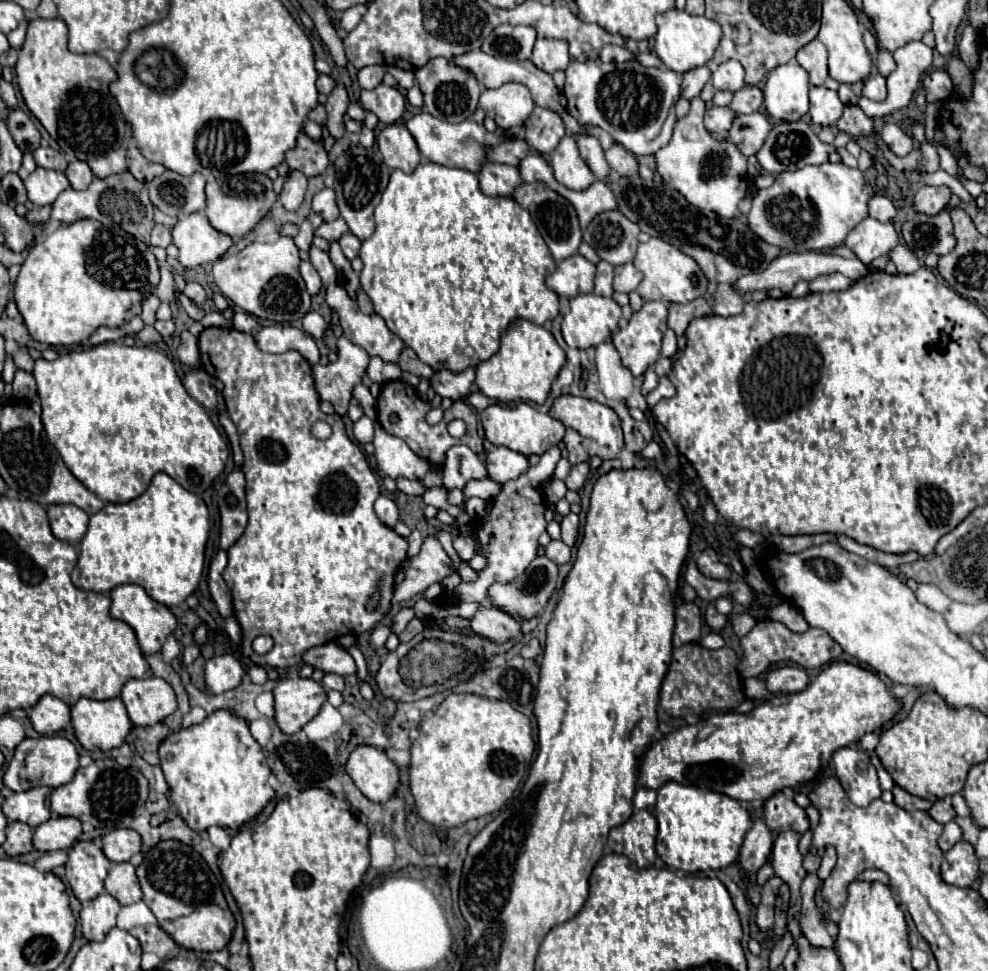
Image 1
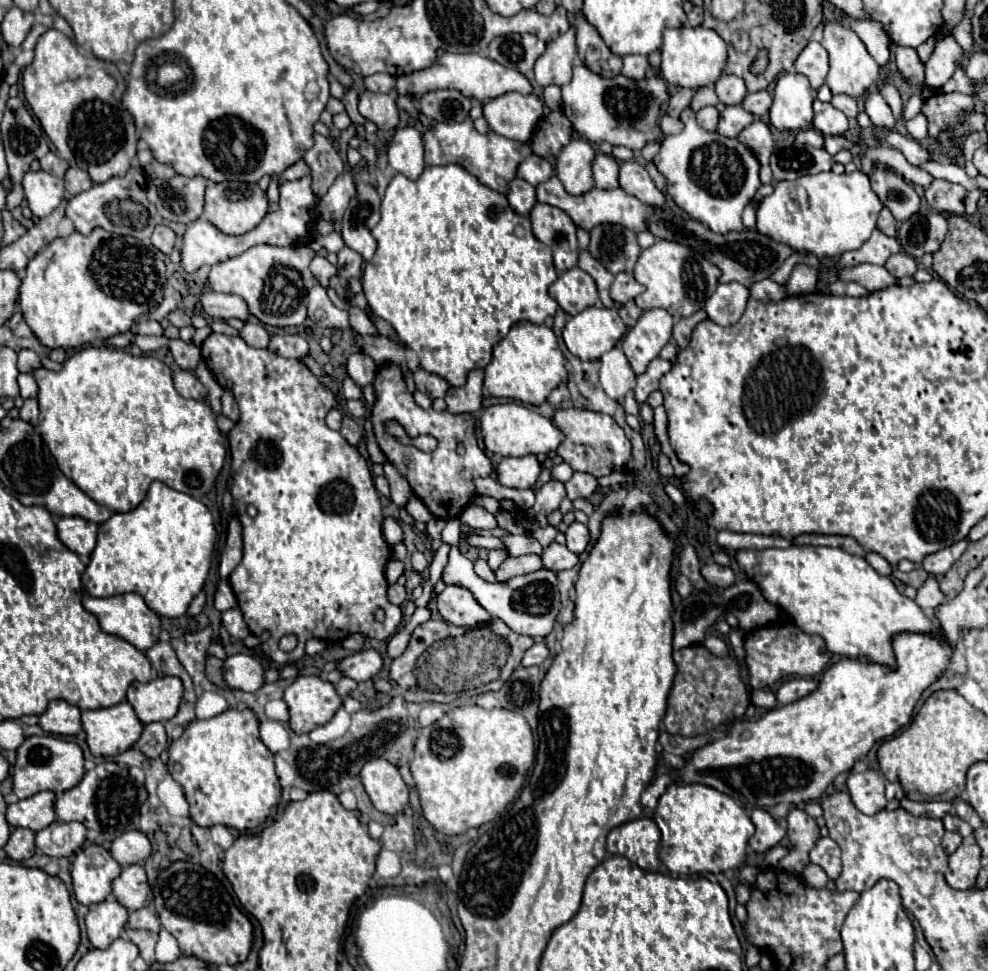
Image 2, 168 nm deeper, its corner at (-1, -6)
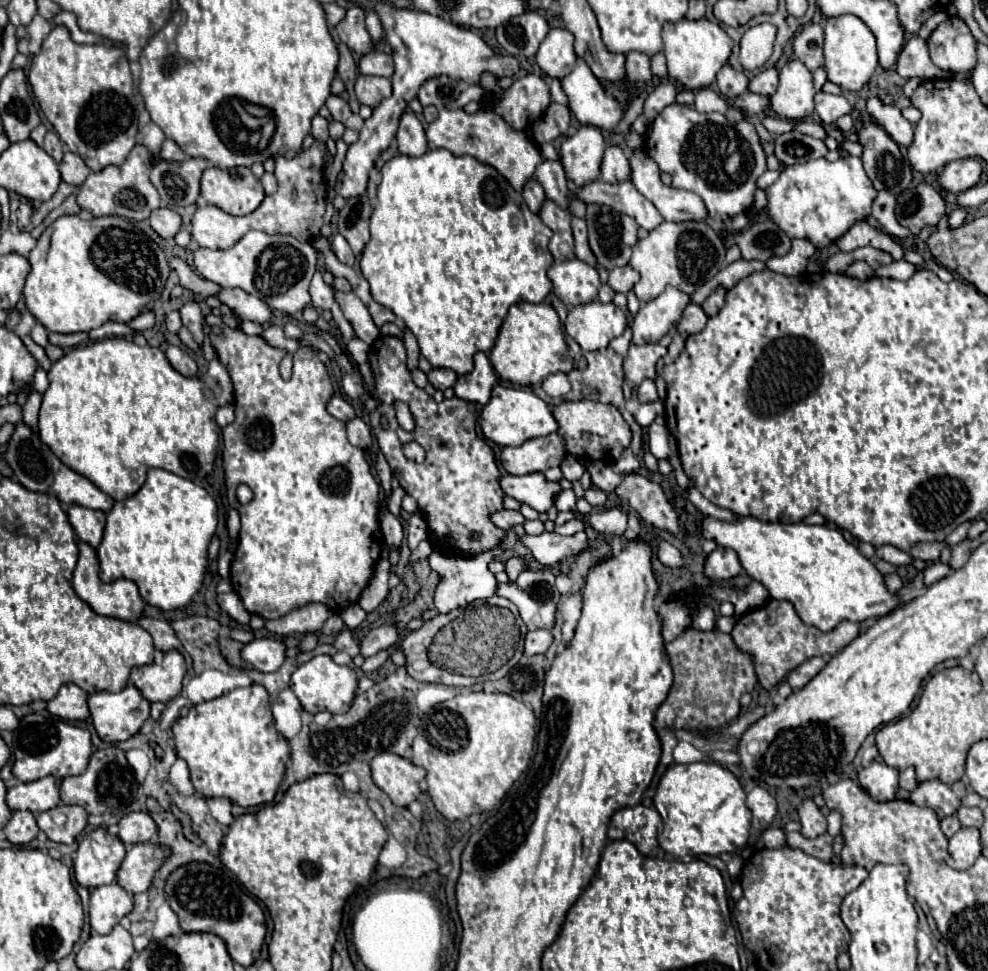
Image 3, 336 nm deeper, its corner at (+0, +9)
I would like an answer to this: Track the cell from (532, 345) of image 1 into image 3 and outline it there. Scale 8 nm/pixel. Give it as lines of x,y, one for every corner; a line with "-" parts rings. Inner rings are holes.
544,302
514,304
508,310
504,324
500,328
500,334
494,342
494,348
490,352
490,362
502,380
512,382
516,386
540,384
548,374
570,372
572,358
566,354
566,342
564,342
564,334
562,334
556,310

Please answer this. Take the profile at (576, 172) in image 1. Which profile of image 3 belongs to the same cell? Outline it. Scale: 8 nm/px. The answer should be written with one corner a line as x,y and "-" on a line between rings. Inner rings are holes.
582,126
574,136
566,138
560,148
560,160
566,176
576,184
588,184
600,176
600,162
606,144
602,132
594,126

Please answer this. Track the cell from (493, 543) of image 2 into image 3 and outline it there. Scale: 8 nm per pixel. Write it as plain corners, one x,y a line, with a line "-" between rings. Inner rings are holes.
542,532
538,536
524,534
524,536
518,536
518,542
522,542
540,564
552,566
584,550
586,532
576,532
574,536
560,536
556,532

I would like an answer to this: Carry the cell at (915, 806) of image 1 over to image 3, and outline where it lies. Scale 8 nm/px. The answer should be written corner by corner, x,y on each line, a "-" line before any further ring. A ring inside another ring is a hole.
938,780
922,782
910,792
910,802
918,806
934,808
942,818
952,816
960,806
960,798
966,794
966,786
962,782
942,784

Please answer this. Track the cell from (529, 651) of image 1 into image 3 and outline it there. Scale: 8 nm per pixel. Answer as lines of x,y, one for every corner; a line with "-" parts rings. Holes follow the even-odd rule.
534,630
534,632
528,632
526,638
524,638
524,654
526,656
544,654
550,644
552,644
550,630

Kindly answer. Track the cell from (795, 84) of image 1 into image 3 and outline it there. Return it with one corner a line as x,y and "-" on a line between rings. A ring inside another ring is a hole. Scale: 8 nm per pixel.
788,60
780,70
780,84
770,96
770,106
780,118
802,120
814,112
814,94
812,72
800,60

